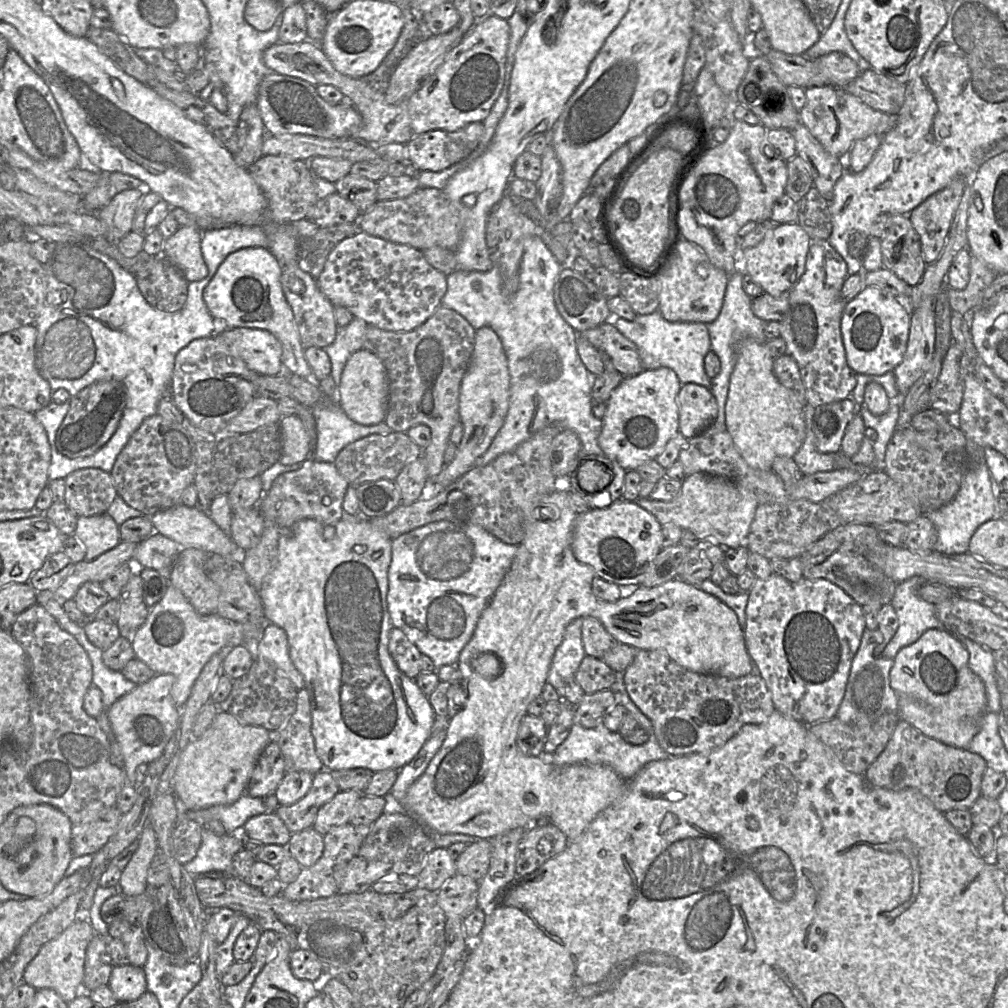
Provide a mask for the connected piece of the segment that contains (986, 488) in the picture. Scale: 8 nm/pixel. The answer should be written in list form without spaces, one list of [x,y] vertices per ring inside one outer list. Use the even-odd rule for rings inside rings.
[[[986,461],[969,470],[966,469],[960,489],[954,499],[939,509],[923,514],[930,519],[937,530],[934,550],[947,555],[968,552],[970,539],[979,526],[999,514],[998,498],[1001,491],[1000,484],[994,480]]]

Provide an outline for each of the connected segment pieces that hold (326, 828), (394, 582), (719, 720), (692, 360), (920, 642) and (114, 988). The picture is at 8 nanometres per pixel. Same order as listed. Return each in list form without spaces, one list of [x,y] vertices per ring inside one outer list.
[[[343,790],[318,811],[313,828],[325,836],[332,829],[350,823],[353,810],[363,793]]]
[[[445,520],[428,523],[393,539],[391,545],[391,562],[388,570],[387,593],[388,611],[393,626],[403,631],[410,642],[412,642],[422,654],[431,658],[436,670],[445,665],[457,664],[461,651],[473,636],[482,611],[490,602],[509,570],[517,549],[518,545],[507,544],[501,541],[479,525],[456,524]]]
[[[637,650],[632,663],[624,671],[624,683],[631,700],[640,709],[640,711],[651,721],[653,726],[653,732],[659,745],[664,751],[666,751],[672,756],[684,756],[695,753],[705,754],[711,752],[723,746],[728,740],[730,740],[734,735],[736,735],[744,725],[764,723],[775,711],[771,693],[768,690],[768,687],[766,686],[766,683],[761,676],[750,673],[746,676],[738,678],[726,678],[712,674],[700,674],[692,672],[676,664],[668,657],[668,655],[664,651],[660,650]]]
[[[659,310],[645,315],[636,315],[633,321],[613,316],[611,322],[626,338],[631,340],[637,346],[638,353],[644,369],[658,369],[668,367],[672,369],[682,384],[695,383],[710,388],[712,384],[711,378],[706,374],[704,368],[704,359],[711,350],[710,335],[707,324],[701,322],[669,322]]]
[[[929,629],[912,644],[902,647],[890,670],[890,686],[898,694],[900,719],[924,735],[948,746],[967,749],[979,732],[985,713],[987,697],[981,678],[969,668],[969,653],[965,646],[945,629]]]
[[[134,965],[113,966],[108,986],[118,1003],[138,999],[147,991],[143,967]]]

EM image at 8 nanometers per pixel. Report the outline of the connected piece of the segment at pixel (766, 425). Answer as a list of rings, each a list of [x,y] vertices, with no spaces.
[[[744,340],[739,346],[725,405],[726,430],[747,464],[759,470],[771,470],[776,457],[793,458],[806,438],[804,406],[775,376],[774,359],[766,343]]]

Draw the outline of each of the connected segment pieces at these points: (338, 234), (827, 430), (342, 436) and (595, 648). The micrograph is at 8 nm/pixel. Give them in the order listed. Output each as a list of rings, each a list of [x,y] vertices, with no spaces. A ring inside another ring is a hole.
[[[358,221],[320,227],[317,232],[299,239],[301,268],[317,279],[323,271],[328,254],[344,238],[358,231]]]
[[[850,398],[816,407],[812,423],[816,449],[821,453],[841,452],[846,427],[856,412],[857,404]]]
[[[328,398],[311,408],[317,430],[317,441],[310,457],[335,463],[339,452],[348,444],[370,434],[389,434],[393,431],[384,422],[363,425],[350,419],[337,402]]]
[[[595,617],[583,618],[581,637],[585,654],[601,659],[603,655],[619,643]]]

